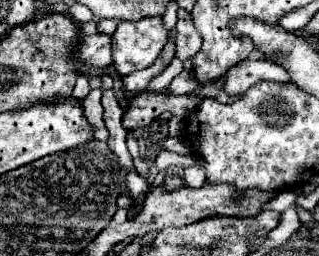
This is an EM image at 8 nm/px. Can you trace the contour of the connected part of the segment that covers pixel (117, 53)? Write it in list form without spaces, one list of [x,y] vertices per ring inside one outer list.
[[[143,18],[137,22],[119,22],[113,34],[113,66],[125,76],[153,66],[167,44],[167,30],[161,18]]]

